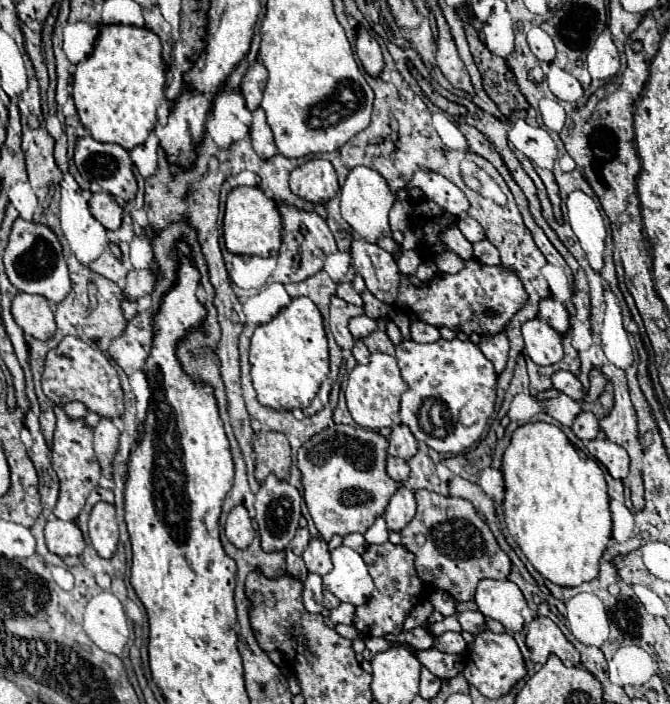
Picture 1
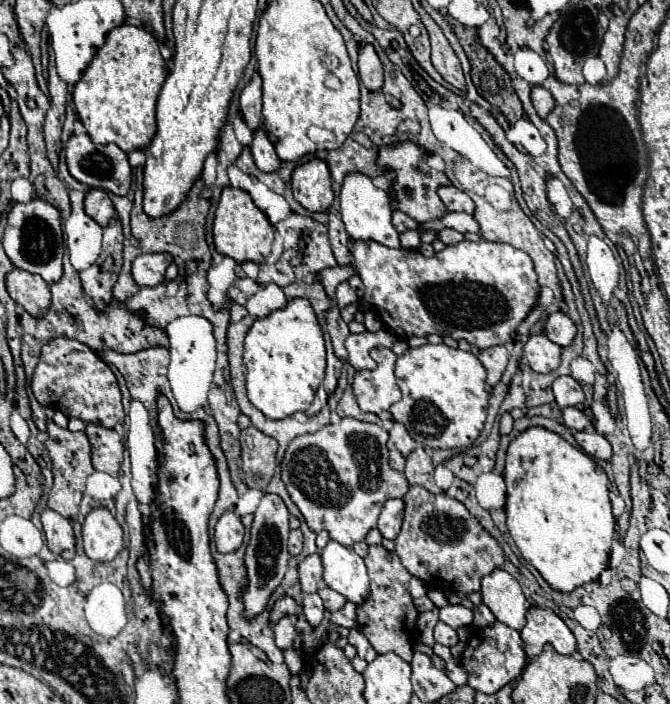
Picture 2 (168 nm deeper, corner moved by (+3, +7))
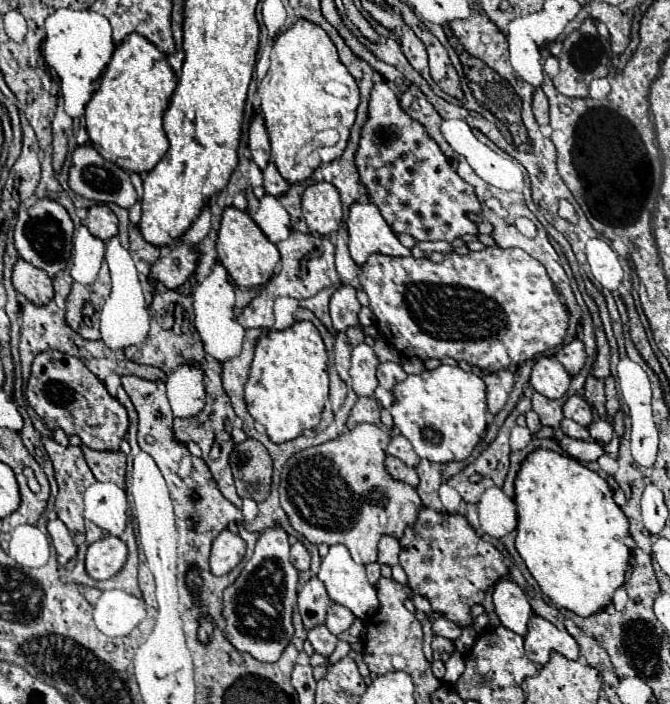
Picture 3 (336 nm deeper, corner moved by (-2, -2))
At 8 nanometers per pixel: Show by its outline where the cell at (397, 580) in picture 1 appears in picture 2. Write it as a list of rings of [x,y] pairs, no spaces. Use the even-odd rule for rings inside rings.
[[[370,546],[368,556],[364,558],[368,576],[370,576],[370,596],[366,602],[362,602],[356,608],[356,628],[370,640],[374,650],[378,654],[394,652],[404,660],[412,660],[412,642],[416,638],[416,618],[418,610],[412,602],[412,596],[408,594],[408,582],[410,572],[400,564],[400,558],[396,552],[386,550],[384,546]]]

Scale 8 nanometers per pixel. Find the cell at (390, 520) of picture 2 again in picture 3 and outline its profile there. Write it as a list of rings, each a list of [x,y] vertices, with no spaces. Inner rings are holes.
[[[381,537],[379,541],[379,553],[377,553],[377,563],[379,565],[389,565],[389,567],[395,567],[397,565],[397,555],[401,551],[401,545],[395,537]]]

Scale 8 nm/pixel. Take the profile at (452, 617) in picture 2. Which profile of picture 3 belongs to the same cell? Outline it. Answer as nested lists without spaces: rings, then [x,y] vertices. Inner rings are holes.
[[[445,617],[435,619],[435,621],[431,623],[431,629],[433,629],[435,635],[445,637],[445,639],[449,639],[449,641],[455,641],[455,639],[461,635],[461,629],[459,629],[457,625],[453,625],[453,623],[451,623],[449,619],[445,619]]]

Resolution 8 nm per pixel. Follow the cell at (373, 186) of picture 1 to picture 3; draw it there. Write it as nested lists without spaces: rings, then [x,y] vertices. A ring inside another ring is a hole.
[[[355,203],[347,219],[347,229],[349,253],[357,265],[363,265],[371,253],[383,253],[389,257],[411,255],[373,203]]]

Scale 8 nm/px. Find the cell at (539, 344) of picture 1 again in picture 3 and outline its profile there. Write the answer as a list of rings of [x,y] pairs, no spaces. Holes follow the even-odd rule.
[[[555,357],[537,359],[529,385],[547,399],[563,399],[569,389],[571,377]]]

